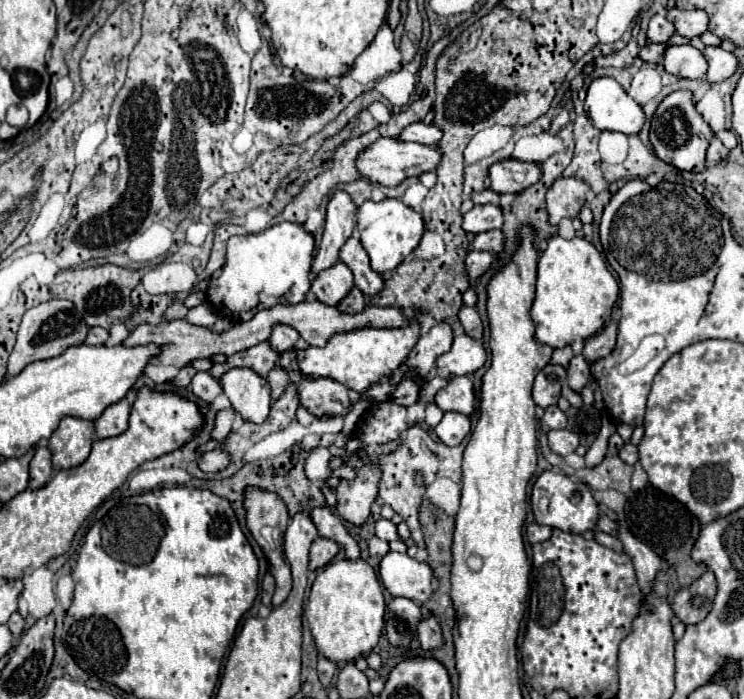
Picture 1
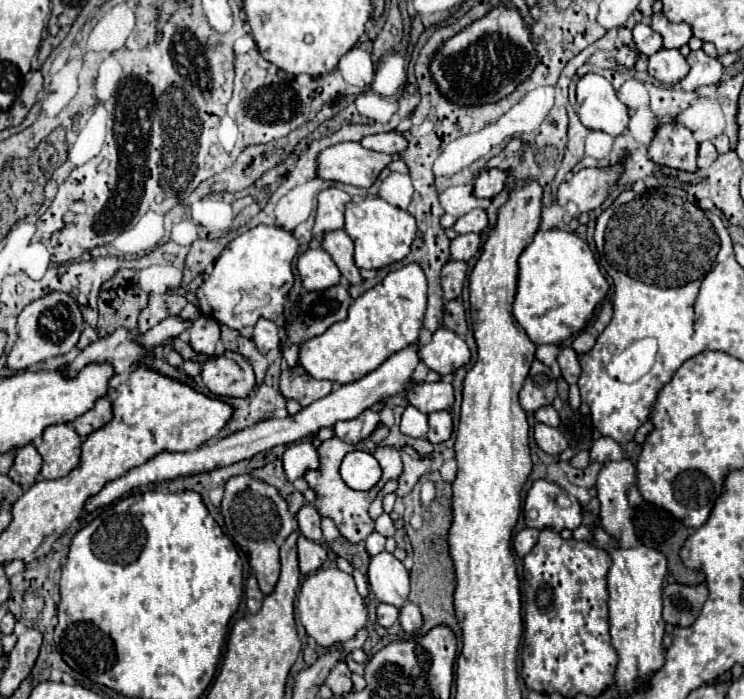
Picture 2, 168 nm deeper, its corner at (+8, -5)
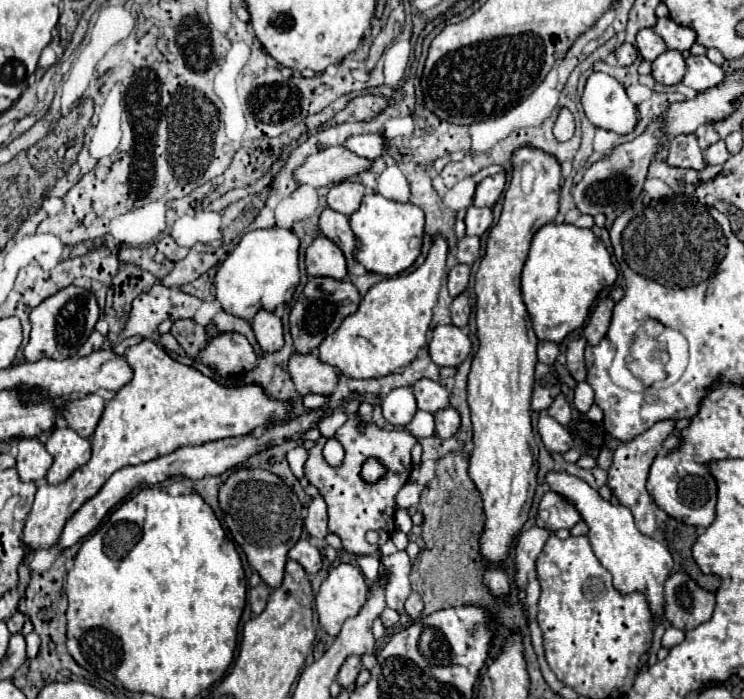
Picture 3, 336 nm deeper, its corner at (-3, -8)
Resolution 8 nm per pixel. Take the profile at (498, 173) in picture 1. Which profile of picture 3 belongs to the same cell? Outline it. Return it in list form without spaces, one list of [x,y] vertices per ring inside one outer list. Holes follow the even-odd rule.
[[[498,173],[498,175],[492,175],[492,177],[486,177],[484,181],[480,181],[476,185],[476,193],[474,193],[474,205],[476,207],[492,207],[502,191],[504,191],[504,183],[506,183],[506,175],[504,173]]]

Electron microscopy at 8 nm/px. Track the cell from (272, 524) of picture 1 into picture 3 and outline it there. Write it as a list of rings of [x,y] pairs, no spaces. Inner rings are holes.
[[[236,469],[220,487],[218,501],[232,539],[246,553],[248,563],[260,573],[262,581],[276,589],[284,577],[288,551],[302,533],[302,505],[296,493],[264,469]]]

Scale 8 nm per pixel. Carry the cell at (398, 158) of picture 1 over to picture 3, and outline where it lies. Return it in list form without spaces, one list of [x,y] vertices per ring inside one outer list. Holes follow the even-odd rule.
[[[328,147],[314,155],[308,155],[304,165],[296,169],[294,181],[298,185],[306,183],[312,187],[324,187],[324,185],[330,187],[368,167],[370,161],[354,155],[352,151],[344,147]]]

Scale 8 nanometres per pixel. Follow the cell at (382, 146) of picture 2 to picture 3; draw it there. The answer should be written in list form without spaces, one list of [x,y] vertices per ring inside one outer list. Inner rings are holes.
[[[356,135],[356,137],[348,137],[348,141],[344,141],[344,147],[352,153],[356,153],[358,157],[364,159],[376,159],[382,155],[384,147],[384,139],[382,135]]]

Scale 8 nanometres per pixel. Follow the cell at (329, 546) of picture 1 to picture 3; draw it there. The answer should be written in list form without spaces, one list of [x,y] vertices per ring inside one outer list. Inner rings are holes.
[[[300,539],[288,551],[288,559],[300,563],[308,575],[314,575],[314,573],[318,573],[322,569],[322,555],[320,555],[320,551],[314,545],[310,545],[308,541],[304,541],[304,539]]]

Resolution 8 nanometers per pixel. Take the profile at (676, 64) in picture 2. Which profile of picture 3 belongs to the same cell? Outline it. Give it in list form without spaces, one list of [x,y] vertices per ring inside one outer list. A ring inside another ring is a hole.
[[[664,51],[652,61],[650,75],[662,85],[676,85],[686,73],[686,63],[680,51]]]

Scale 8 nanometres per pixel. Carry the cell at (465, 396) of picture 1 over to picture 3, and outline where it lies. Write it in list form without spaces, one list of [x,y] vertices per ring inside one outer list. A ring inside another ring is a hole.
[[[420,379],[416,385],[412,385],[412,393],[416,397],[418,409],[436,413],[438,409],[446,409],[450,405],[450,391],[432,379]]]

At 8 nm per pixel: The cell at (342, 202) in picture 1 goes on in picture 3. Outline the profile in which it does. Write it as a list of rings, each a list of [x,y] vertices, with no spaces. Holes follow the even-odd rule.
[[[342,181],[332,185],[328,191],[328,207],[340,211],[344,215],[352,215],[364,197],[364,185],[356,181]]]

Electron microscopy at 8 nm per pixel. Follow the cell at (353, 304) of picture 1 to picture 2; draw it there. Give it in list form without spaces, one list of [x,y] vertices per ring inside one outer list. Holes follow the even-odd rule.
[[[337,284],[337,286],[333,286],[329,290],[323,290],[323,292],[307,292],[301,300],[297,300],[289,308],[289,314],[287,314],[287,340],[281,346],[281,352],[283,352],[283,358],[285,358],[287,366],[293,368],[297,364],[299,344],[303,340],[309,340],[313,336],[319,336],[331,324],[345,320],[349,306],[351,306],[351,296],[349,296],[349,290],[347,290],[345,284]]]

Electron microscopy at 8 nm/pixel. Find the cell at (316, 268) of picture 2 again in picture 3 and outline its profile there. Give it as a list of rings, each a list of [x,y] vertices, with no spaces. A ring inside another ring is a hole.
[[[318,235],[306,249],[306,271],[312,277],[344,279],[348,275],[346,257],[334,241],[324,235]]]

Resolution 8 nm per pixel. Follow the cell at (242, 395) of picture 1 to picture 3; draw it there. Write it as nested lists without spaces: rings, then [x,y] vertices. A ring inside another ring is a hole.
[[[218,333],[200,351],[200,361],[214,367],[220,375],[232,375],[244,371],[250,361],[256,361],[256,355],[242,333]]]

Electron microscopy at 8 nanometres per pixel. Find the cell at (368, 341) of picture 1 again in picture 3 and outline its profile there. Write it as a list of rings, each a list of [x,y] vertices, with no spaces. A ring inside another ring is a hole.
[[[436,237],[426,261],[412,273],[388,277],[360,299],[358,311],[348,315],[336,333],[320,343],[320,361],[336,367],[340,373],[354,379],[386,377],[400,367],[412,363],[418,351],[426,345],[432,309],[438,303],[438,291],[446,279],[448,241]]]

